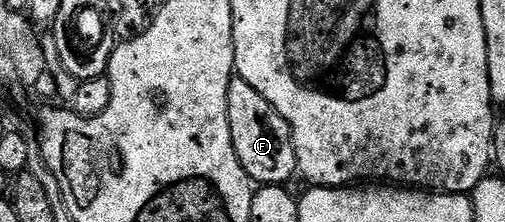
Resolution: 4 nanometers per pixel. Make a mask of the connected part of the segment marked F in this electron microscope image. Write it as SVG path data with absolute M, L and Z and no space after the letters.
M239 78L233 79L229 83L227 90L227 114L231 122L231 142L235 146L235 154L243 166L243 170L249 175L250 181L257 186L285 186L290 182L292 176L298 175L297 155L293 145L293 135L289 129L289 123L281 117L276 110L251 86L251 82L243 82Z

